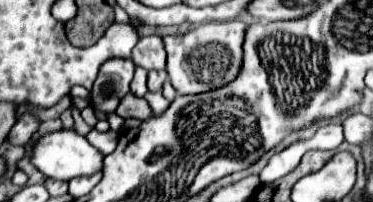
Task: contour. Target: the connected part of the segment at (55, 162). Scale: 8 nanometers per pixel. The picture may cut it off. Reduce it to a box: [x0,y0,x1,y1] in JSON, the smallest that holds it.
[29,129,103,181]

